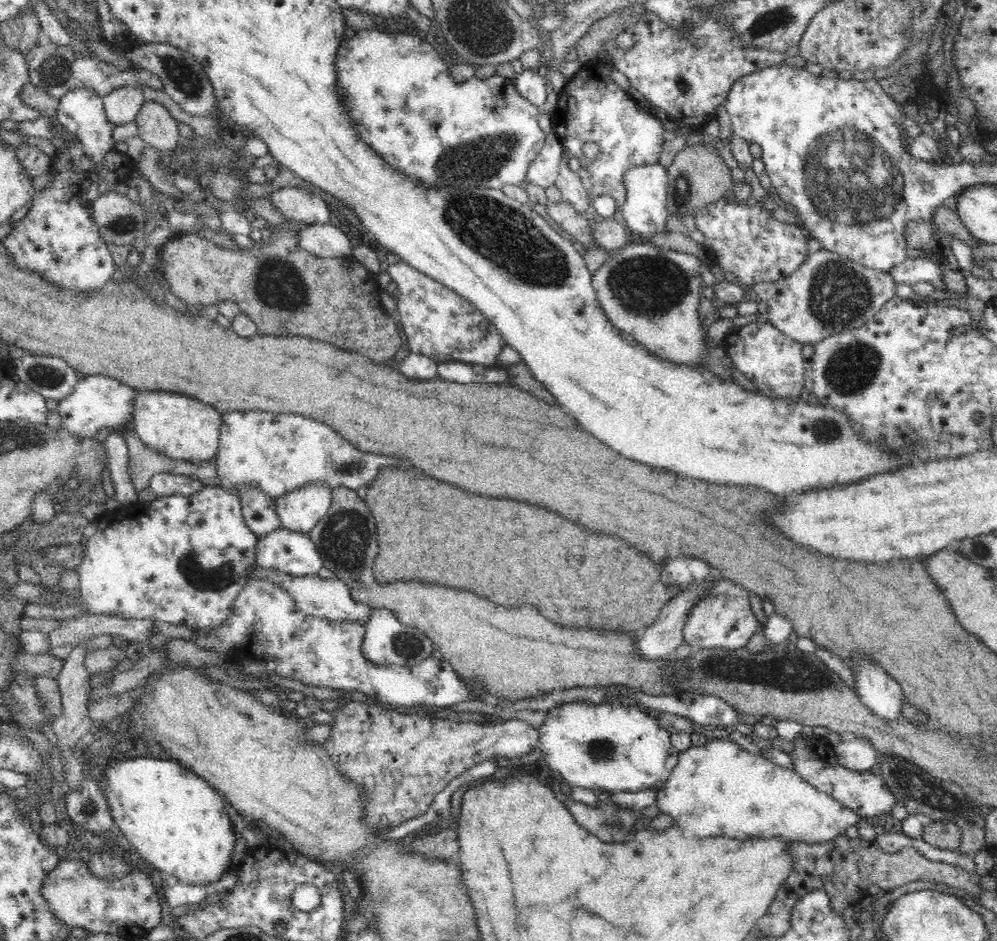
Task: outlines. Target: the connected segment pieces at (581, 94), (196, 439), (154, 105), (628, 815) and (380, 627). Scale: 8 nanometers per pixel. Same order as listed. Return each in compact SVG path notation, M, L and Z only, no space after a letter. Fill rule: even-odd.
M596 59L591 64L585 66L588 70L588 78L576 80L578 76L567 80L565 87L559 93L558 104L554 111L554 127L558 130L557 138L560 138L564 146L565 156L574 156L580 163L578 176L582 180L584 187L592 195L611 196L617 209L625 203L624 174L634 168L634 166L648 166L657 164L666 141L664 139L664 127L656 115L648 112L648 108L638 104L626 91L620 89L612 77L610 71L615 67L612 62L604 62ZM587 142L592 142L600 147L600 153L595 160L588 160L582 152L582 147Z
M137 392L131 426L138 438L158 454L172 460L208 462L215 458L222 424L221 413L212 405L176 392Z
M145 102L140 107L135 122L138 127L138 137L157 151L172 153L175 147L182 142L178 121L158 102Z
M601 790L597 794L598 807L573 798L563 803L580 826L606 843L626 842L641 830L647 819L642 817L640 810L620 810L609 798L612 792Z
M388 608L372 609L368 622L363 624L366 629L362 641L362 655L364 659L378 666L406 666L416 668L422 662L428 660L434 652L432 641L418 628L404 626L397 620L395 613Z

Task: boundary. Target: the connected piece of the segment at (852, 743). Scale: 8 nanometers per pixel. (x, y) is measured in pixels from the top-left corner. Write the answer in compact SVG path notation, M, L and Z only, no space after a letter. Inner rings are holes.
M844 738L835 748L837 761L848 770L862 772L876 766L876 748L867 738Z

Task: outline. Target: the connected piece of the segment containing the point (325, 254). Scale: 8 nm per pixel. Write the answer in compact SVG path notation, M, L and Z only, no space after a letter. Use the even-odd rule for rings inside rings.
M326 222L326 224L310 225L296 233L300 247L314 256L319 256L320 258L342 258L352 253L352 244L350 244L350 238L346 235L344 226L336 227L330 222Z

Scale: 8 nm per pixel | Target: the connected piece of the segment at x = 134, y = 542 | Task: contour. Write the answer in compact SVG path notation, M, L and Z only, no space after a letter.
M210 485L202 490L188 496L181 494L172 496L156 497L149 502L146 508L142 510L134 510L134 508L126 508L126 516L122 516L120 521L114 520L114 514L106 520L106 522L97 522L96 532L88 538L86 551L81 558L81 563L76 572L80 580L81 599L79 604L82 611L86 615L104 615L114 616L124 620L148 620L166 622L168 624L181 624L187 629L198 631L214 631L223 626L231 616L232 605L236 598L243 592L243 588L247 586L247 570L256 563L257 542L259 537L254 534L243 517L241 500L239 496L230 494L226 489L218 485Z

